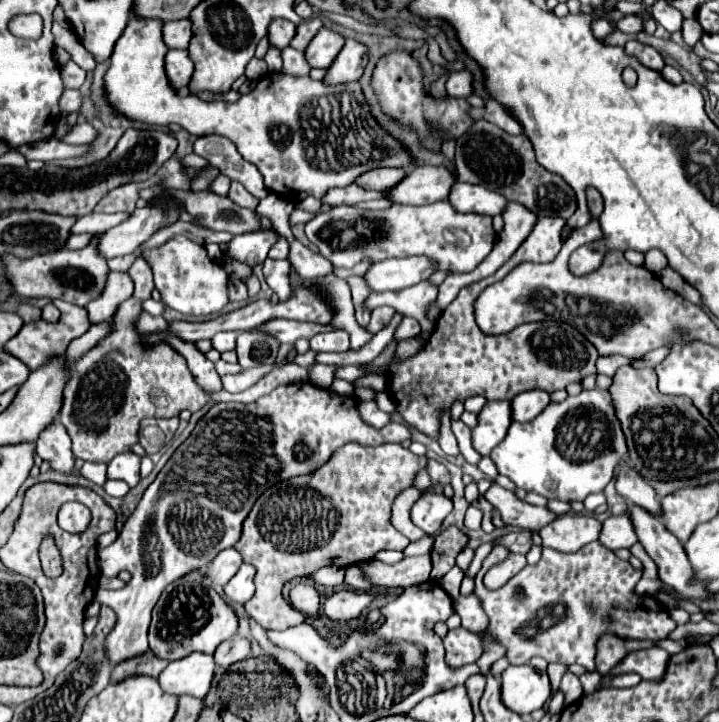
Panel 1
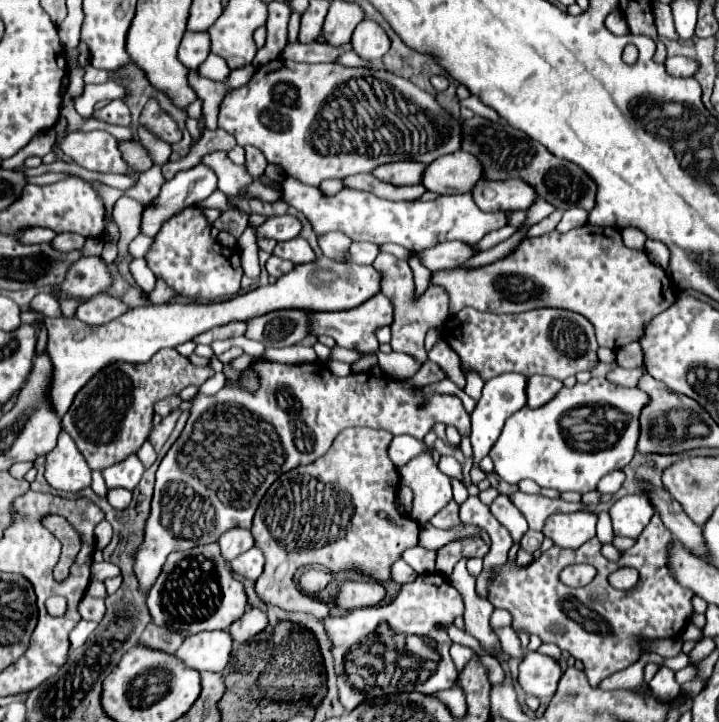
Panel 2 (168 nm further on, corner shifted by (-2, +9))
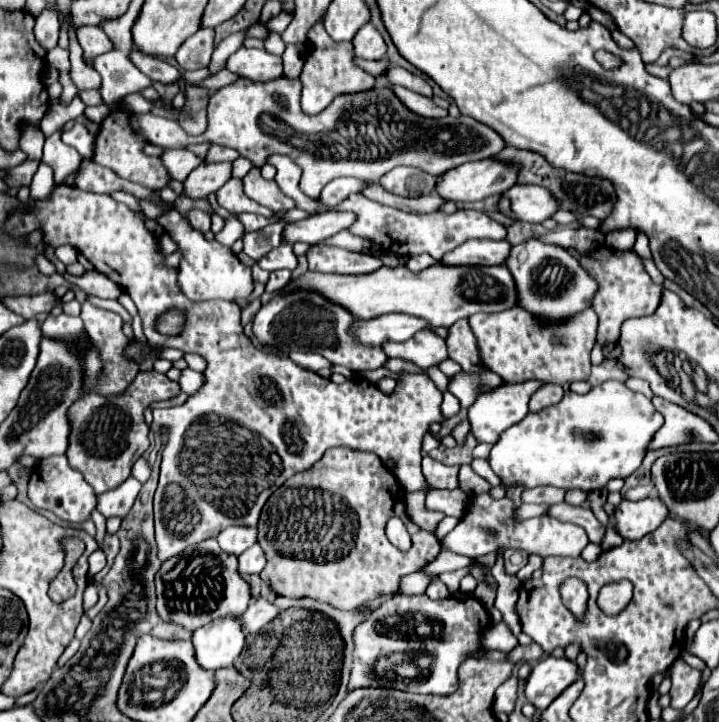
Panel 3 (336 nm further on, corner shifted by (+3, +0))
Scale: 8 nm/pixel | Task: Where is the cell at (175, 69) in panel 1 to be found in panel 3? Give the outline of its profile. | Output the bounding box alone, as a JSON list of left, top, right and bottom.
[175,28,213,70]

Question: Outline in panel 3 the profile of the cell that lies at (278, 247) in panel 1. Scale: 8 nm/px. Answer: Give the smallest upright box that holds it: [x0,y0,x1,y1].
[243,221,286,260]

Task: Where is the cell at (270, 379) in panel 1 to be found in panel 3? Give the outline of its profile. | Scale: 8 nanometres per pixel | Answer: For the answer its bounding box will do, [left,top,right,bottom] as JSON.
[69,370,179,494]

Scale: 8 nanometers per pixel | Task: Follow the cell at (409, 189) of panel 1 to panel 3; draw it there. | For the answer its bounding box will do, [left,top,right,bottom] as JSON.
[435,158,517,204]

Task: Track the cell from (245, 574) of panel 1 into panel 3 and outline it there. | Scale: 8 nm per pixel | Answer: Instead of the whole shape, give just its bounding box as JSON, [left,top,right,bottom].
[239,544,265,576]

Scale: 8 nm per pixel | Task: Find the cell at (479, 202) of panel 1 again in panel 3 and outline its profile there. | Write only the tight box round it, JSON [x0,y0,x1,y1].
[499,184,557,224]

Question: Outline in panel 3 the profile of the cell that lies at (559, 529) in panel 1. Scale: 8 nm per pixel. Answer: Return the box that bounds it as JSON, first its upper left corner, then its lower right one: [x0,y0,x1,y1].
[441,492,589,560]

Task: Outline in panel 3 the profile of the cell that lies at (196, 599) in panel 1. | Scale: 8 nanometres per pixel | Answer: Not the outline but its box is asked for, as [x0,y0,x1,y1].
[155,538,251,632]

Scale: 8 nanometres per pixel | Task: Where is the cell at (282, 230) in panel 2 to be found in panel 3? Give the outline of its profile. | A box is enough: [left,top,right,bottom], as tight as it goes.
[283,212,355,244]

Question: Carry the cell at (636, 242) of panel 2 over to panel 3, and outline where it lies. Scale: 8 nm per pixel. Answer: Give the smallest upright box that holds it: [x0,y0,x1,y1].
[605,229,636,251]

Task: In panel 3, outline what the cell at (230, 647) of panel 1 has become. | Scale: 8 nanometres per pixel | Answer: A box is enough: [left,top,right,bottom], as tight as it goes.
[239,600,279,634]

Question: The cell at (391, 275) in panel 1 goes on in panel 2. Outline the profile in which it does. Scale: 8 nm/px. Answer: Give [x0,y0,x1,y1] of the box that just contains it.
[418,241,476,271]

